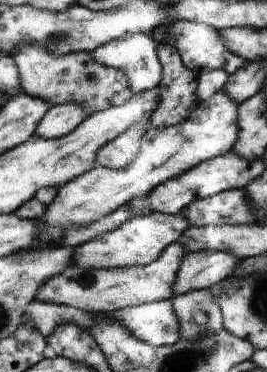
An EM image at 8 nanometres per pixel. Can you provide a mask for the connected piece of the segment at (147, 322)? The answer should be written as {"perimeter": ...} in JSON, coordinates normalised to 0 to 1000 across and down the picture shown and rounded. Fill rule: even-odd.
{"perimeter":[[[640,804],[427,836],[416,855],[468,871],[517,911],[584,938],[644,933],[678,911],[678,871]]]}

